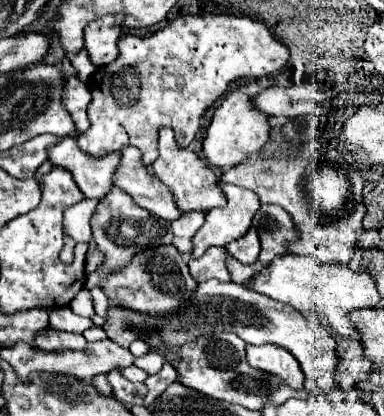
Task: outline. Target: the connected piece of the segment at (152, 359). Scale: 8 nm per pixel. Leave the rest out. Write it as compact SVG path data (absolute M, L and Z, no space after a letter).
M150 352L136 358L134 365L146 371L149 375L154 375L161 370L164 362L164 359L159 354Z

